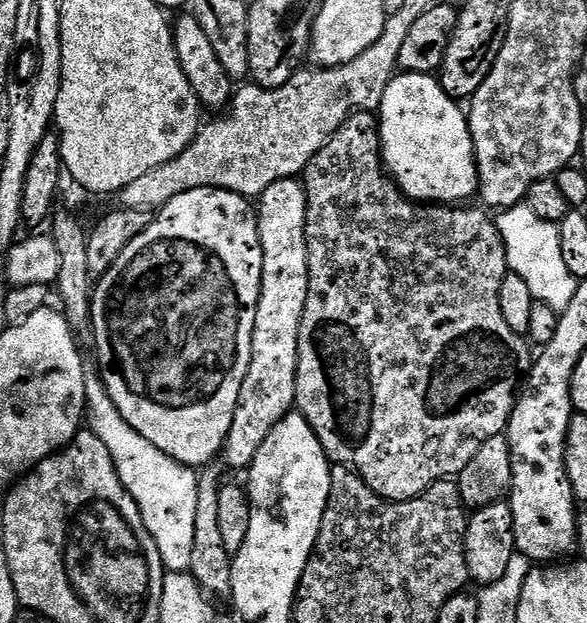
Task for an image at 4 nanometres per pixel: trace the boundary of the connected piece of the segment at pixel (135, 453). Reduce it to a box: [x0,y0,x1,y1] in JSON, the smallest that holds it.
[84,367,198,573]

